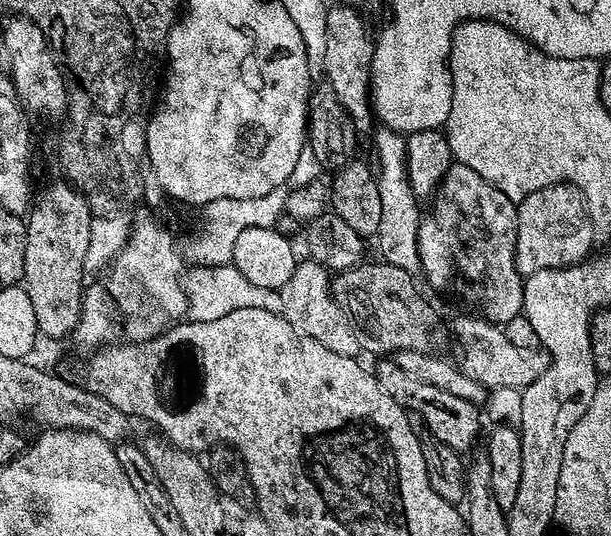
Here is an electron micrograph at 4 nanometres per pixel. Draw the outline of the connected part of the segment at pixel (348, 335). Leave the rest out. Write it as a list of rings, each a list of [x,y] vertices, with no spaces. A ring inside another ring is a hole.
[[[310,260],[300,261],[293,276],[289,276],[289,284],[278,290],[282,315],[285,320],[289,320],[289,324],[293,324],[297,333],[309,336],[319,344],[325,344],[325,348],[330,348],[333,352],[341,352],[341,356],[353,358],[360,353],[357,336],[350,318],[331,295],[331,279],[332,275],[321,264]]]

